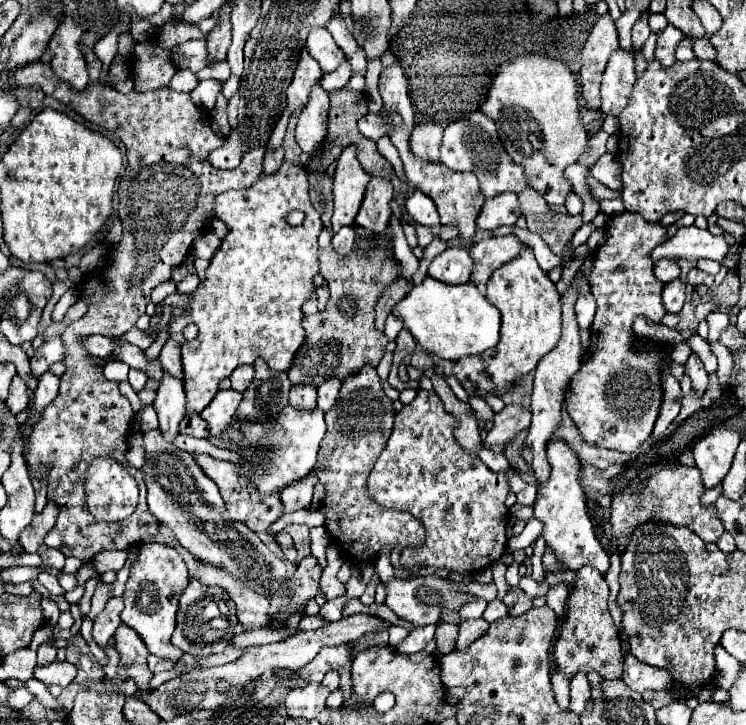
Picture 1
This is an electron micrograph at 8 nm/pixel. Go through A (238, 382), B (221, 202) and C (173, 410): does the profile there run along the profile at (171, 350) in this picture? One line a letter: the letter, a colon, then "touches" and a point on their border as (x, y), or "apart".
A: apart
B: touches (180, 355)
C: touches (172, 374)

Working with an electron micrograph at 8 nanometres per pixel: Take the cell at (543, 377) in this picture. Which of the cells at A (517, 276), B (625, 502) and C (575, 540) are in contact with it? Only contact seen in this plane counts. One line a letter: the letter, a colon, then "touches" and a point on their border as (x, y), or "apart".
A: touches (559, 337)
B: apart
C: touches (548, 463)

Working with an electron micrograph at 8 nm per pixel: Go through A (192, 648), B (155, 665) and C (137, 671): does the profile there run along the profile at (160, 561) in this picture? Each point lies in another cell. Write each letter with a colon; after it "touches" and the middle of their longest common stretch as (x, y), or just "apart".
A: touches (176, 619)
B: touches (163, 657)
C: touches (139, 635)

